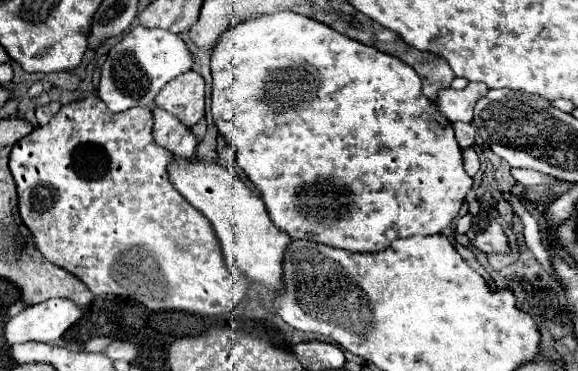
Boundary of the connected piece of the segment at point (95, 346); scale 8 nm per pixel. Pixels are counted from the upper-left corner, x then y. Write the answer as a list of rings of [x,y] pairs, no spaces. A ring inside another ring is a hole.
[[[97,336],[97,338],[91,338],[87,344],[85,344],[85,350],[87,352],[103,352],[103,348],[107,346],[107,344],[113,344],[115,342],[115,338],[111,338],[111,336]]]

